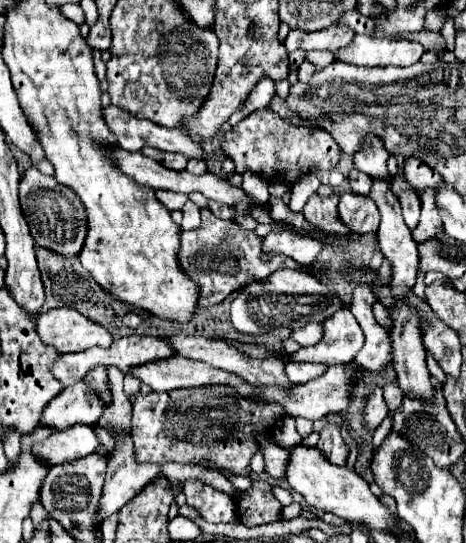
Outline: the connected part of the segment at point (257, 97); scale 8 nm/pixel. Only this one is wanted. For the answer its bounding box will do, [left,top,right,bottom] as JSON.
[229,76,275,126]

